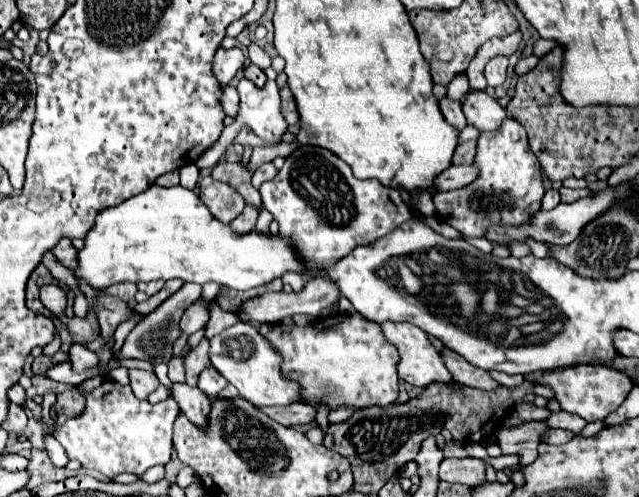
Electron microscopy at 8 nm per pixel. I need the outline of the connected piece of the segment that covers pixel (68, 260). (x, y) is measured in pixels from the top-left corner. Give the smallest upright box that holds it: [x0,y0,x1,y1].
[54,239,76,267]

